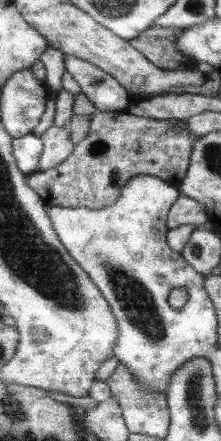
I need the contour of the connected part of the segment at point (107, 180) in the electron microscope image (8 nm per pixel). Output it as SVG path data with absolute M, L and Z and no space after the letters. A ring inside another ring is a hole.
M126 110L114 112L96 112L91 116L90 128L86 138L75 144L72 154L54 168L36 170L27 175L27 185L48 205L66 208L86 207L88 209L102 209L112 205L119 197L122 188L133 176L147 174L157 176L172 186L178 187L187 175L192 143L198 136L185 128L185 122L176 118L148 118L130 114Z

